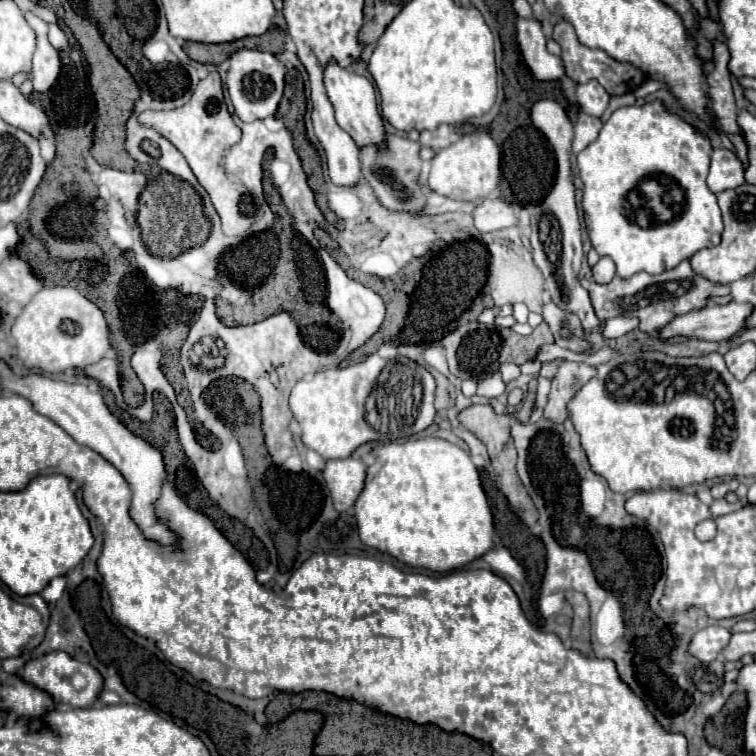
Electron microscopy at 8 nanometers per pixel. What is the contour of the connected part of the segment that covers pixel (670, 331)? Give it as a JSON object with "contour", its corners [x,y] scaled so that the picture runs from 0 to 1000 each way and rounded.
{"contour":[[[964,399],[962,405],[933,405],[922,413],[911,413],[888,423],[872,447],[909,444],[917,450],[964,450],[970,442],[985,434],[988,421],[999,413],[993,399]]]}

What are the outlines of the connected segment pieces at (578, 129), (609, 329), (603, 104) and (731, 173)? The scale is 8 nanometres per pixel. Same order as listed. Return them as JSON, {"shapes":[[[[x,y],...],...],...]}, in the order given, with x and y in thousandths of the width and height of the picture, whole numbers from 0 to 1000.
{"shapes":[[[[763,159],[761,164],[761,183],[758,183],[758,201],[766,204],[774,198],[792,177],[798,161],[795,159]]],[[[816,418],[816,421],[800,426],[798,442],[803,447],[816,447],[816,444],[824,444],[827,439],[832,439],[832,437],[840,437],[840,434],[843,434],[843,423],[832,423],[832,421]]],[[[787,106],[763,114],[763,135],[766,135],[769,146],[782,153],[795,153],[803,146],[806,132],[808,132],[808,127]]],[[[959,196],[943,198],[935,243],[946,257],[980,246],[985,241],[983,230],[985,230],[983,214],[978,212],[978,206],[970,198],[959,198]]]]}

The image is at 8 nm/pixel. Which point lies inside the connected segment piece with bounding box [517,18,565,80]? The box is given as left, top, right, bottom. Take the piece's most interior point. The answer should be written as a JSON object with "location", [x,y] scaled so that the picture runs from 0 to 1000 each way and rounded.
{"location":[721,87]}

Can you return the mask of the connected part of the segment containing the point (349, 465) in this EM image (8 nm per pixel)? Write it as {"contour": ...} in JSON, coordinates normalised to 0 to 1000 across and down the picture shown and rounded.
{"contour":[[[470,606],[433,608],[427,632],[438,648],[440,667],[448,677],[459,677],[470,669],[472,656],[480,651],[485,630],[485,614]]]}

